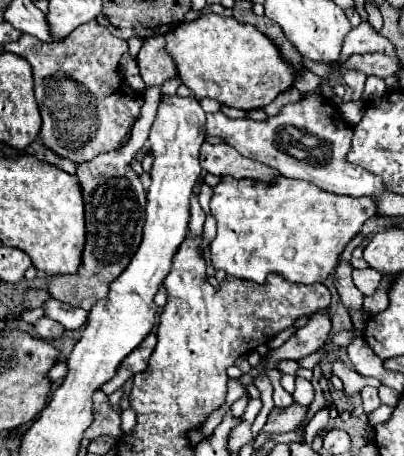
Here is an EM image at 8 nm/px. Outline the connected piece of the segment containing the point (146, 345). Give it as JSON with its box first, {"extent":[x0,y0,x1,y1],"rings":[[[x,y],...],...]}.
{"extent":[101,333,157,395],"rings":[[[153,333],[147,335],[145,341],[143,341],[133,353],[129,353],[129,357],[125,357],[125,361],[121,361],[121,365],[119,365],[119,369],[117,369],[113,381],[107,381],[101,389],[103,389],[107,395],[111,395],[111,393],[117,391],[127,379],[131,379],[135,373],[145,371],[145,369],[147,369],[147,363],[149,363],[149,357],[151,357],[151,353],[153,353],[155,343],[157,343],[157,337],[155,337]]]}

